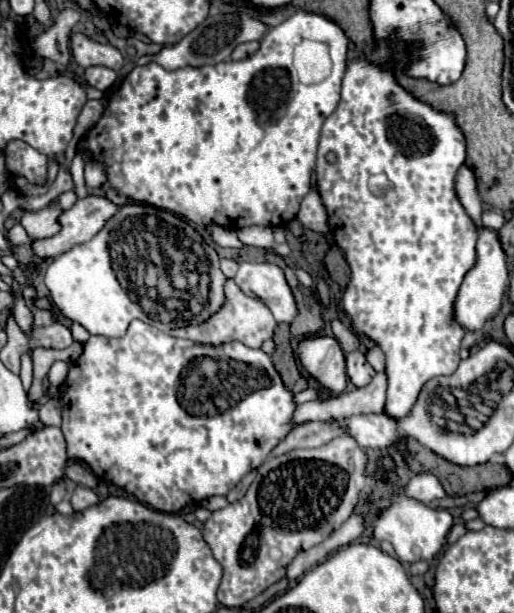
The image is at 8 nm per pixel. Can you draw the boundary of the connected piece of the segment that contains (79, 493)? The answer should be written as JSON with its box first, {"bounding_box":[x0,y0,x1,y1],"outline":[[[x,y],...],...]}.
{"bounding_box":[71,486,99,512],"outline":[[[77,486],[75,492],[71,494],[71,504],[73,504],[73,510],[75,512],[81,512],[93,504],[97,504],[99,498],[97,494],[91,490],[91,488],[85,488],[85,486]]]}

